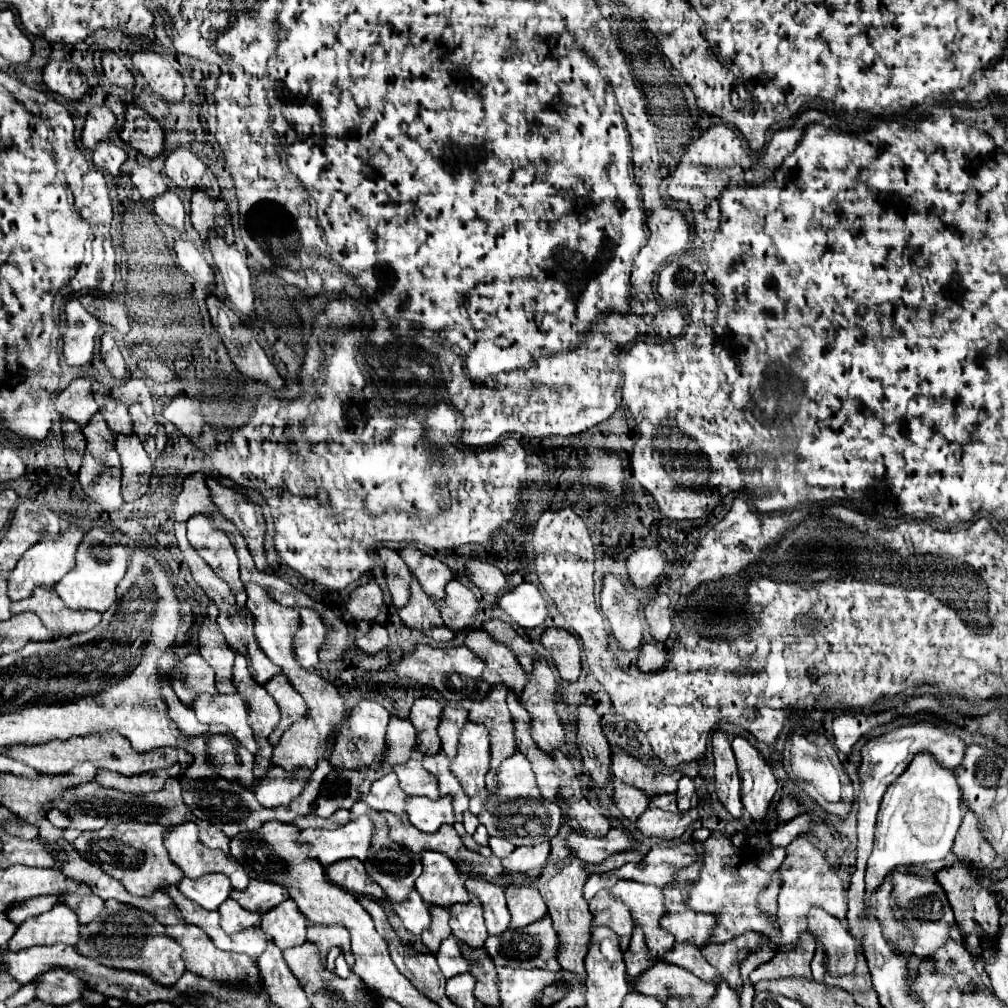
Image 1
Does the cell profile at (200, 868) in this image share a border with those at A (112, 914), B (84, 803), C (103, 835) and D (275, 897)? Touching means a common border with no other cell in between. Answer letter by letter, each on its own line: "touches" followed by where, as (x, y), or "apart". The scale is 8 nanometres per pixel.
A: apart
B: touches (199, 838)
C: touches (169, 855)
D: touches (245, 888)

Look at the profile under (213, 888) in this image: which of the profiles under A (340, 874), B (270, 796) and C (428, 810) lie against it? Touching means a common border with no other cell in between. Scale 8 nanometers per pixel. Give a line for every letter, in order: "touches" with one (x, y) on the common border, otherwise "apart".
A: apart
B: apart
C: apart

